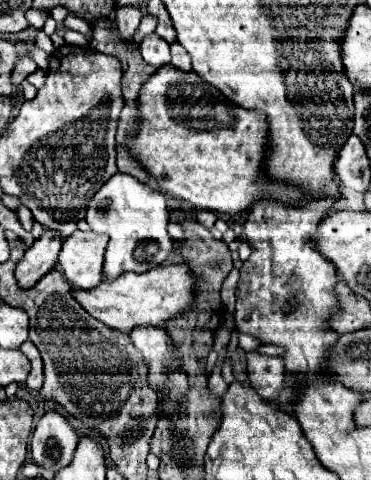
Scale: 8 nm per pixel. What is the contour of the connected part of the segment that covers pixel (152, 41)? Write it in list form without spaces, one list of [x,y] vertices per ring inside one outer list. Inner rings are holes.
[[[149,34],[143,38],[143,42],[139,44],[139,52],[143,56],[143,60],[155,68],[169,64],[171,62],[171,54],[169,54],[169,44],[165,40],[161,40],[155,34]]]

